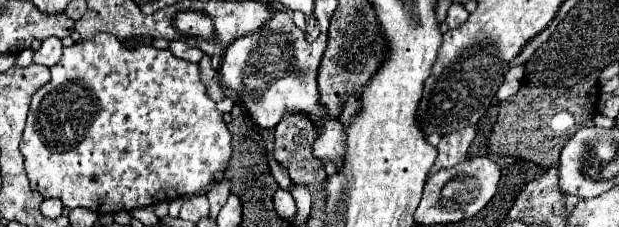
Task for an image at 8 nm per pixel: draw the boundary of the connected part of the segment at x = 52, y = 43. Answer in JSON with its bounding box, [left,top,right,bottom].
[34,38,62,66]

